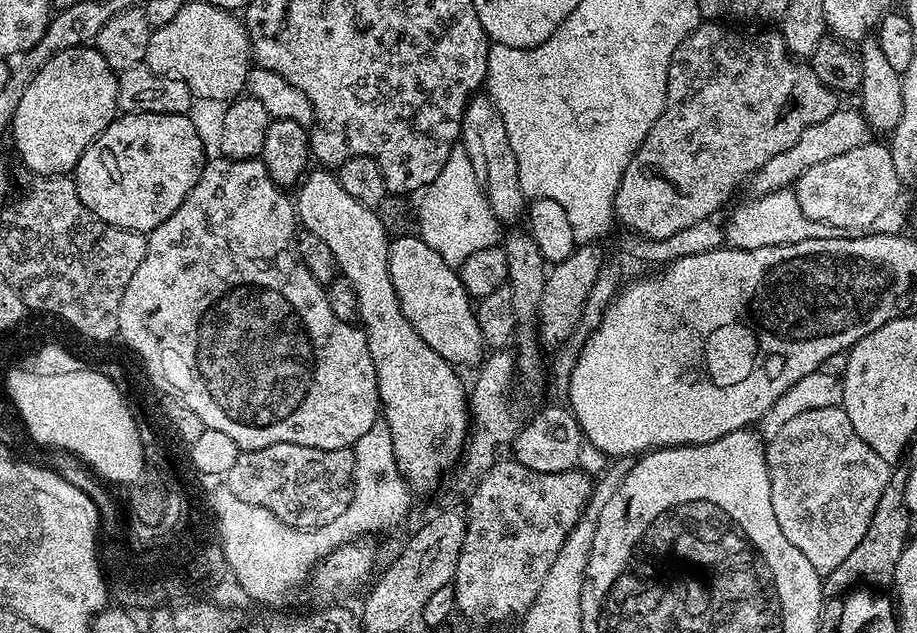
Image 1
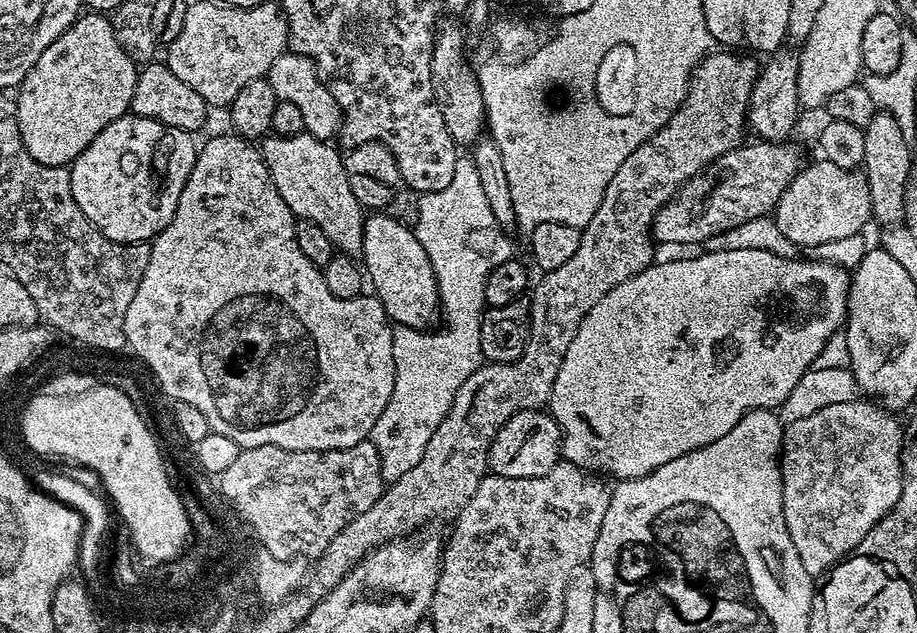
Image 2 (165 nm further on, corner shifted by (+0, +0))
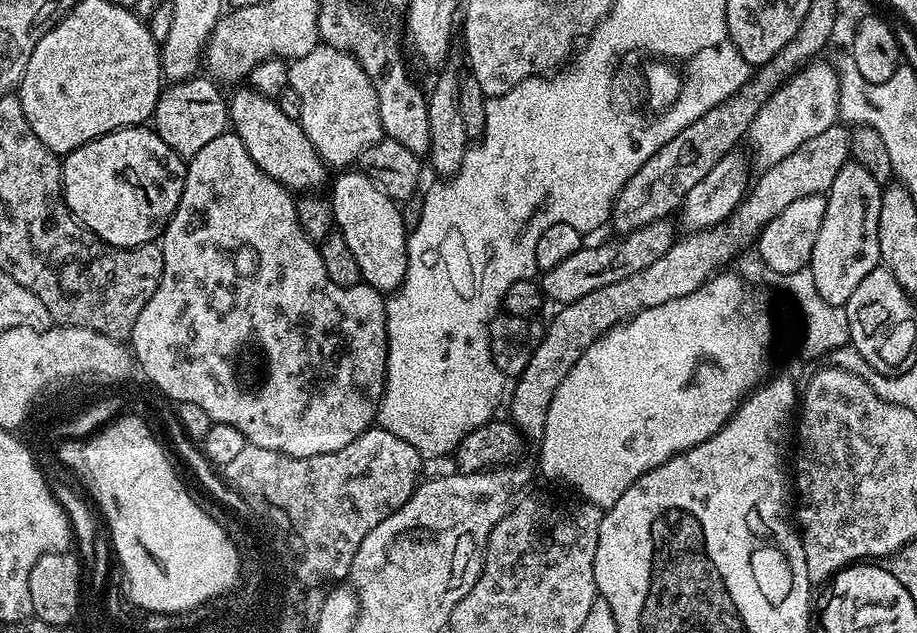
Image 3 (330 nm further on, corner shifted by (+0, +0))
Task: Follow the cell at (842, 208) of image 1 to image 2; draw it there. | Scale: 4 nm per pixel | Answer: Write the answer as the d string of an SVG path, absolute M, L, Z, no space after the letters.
M825 158L818 160L801 169L783 192L774 213L782 234L801 248L861 235L872 218L872 202L865 175L846 170Z

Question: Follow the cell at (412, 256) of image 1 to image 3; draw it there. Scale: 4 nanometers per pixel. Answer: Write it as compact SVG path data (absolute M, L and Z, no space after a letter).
M344 170L339 173L336 181L333 179L330 199L332 202L332 213L336 219L336 228L342 238L346 238L346 246L350 246L350 251L354 253L354 258L358 262L360 279L363 283L369 284L374 290L382 294L391 294L400 287L406 274L408 265L408 234L409 229L404 227L404 213L401 205L395 200L391 200L364 172L359 170Z

